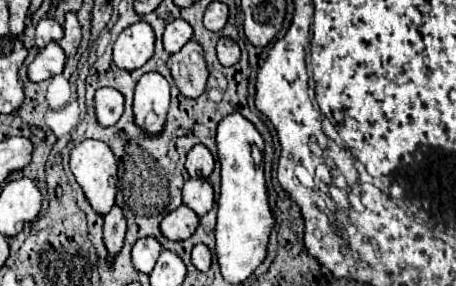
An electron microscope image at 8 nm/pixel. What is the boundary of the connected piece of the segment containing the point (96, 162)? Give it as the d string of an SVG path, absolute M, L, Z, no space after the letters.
M83 140L71 150L69 168L91 208L105 216L117 194L117 158L111 148L99 140Z

